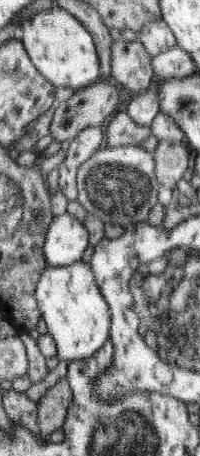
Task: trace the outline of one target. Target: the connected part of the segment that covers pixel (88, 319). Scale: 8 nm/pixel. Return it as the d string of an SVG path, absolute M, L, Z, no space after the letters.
M80 260L65 267L49 267L49 273L41 277L41 285L37 285L34 296L47 325L48 334L56 343L59 361L87 359L110 339L109 305L95 283L90 264Z

